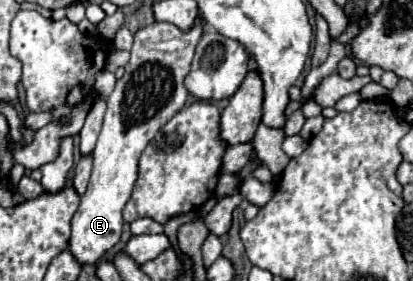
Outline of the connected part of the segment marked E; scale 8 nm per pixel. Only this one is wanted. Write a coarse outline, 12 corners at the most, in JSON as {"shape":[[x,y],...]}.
{"shape":[[202,20],[136,32],[68,250],[120,240],[138,156],[184,108]]}

